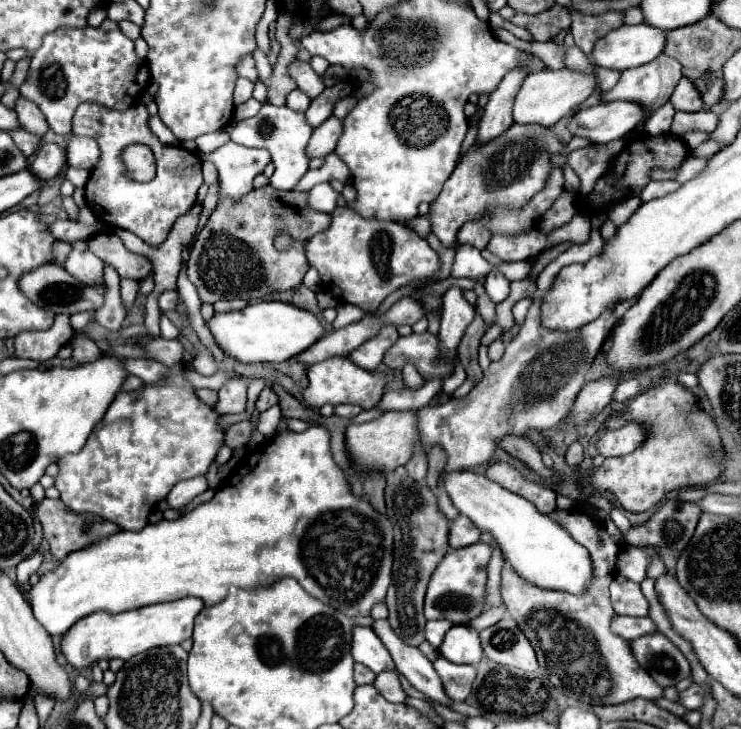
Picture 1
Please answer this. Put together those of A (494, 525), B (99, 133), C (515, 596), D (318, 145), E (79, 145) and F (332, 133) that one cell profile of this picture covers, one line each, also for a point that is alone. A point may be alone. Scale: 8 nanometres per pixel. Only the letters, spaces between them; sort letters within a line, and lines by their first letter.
A
B
C
D F
E

